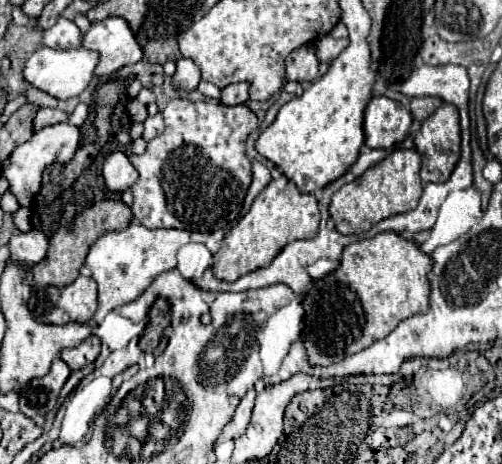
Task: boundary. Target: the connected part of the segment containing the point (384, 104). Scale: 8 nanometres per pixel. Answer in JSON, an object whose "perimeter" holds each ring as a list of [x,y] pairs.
{"perimeter":[[[373,97],[365,109],[365,143],[371,149],[391,149],[409,137],[411,123],[407,107],[387,97]]]}

